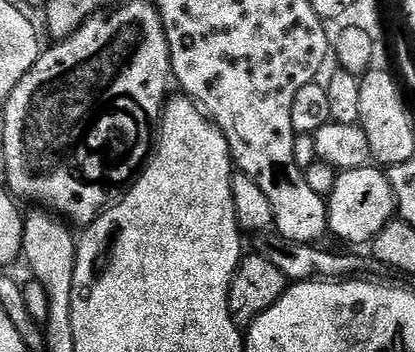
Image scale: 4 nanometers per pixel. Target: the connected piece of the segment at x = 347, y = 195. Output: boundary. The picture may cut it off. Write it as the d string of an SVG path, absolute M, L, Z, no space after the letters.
M377 166L361 167L351 171L341 172L334 183L334 192L328 195L328 227L338 239L347 239L350 243L373 244L378 234L392 222L396 215L396 200L394 187L390 184L387 172Z

